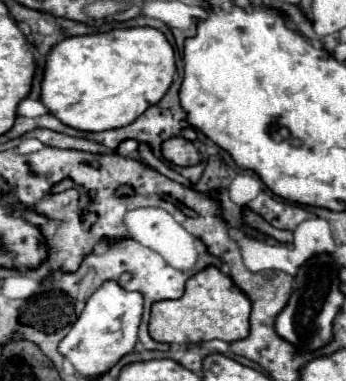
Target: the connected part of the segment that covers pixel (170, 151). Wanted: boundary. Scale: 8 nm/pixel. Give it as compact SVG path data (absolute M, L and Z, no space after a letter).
M173 137L163 143L163 157L175 165L197 165L201 163L201 153L195 145L183 137Z

